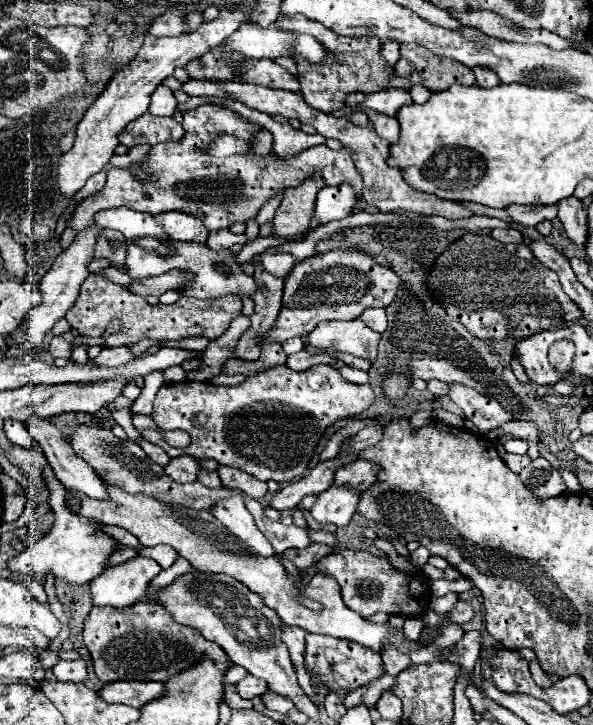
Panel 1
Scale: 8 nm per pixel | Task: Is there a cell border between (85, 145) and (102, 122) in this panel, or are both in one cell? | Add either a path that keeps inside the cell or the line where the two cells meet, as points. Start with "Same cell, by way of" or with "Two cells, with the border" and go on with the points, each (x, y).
Same cell, by way of (103, 140)

